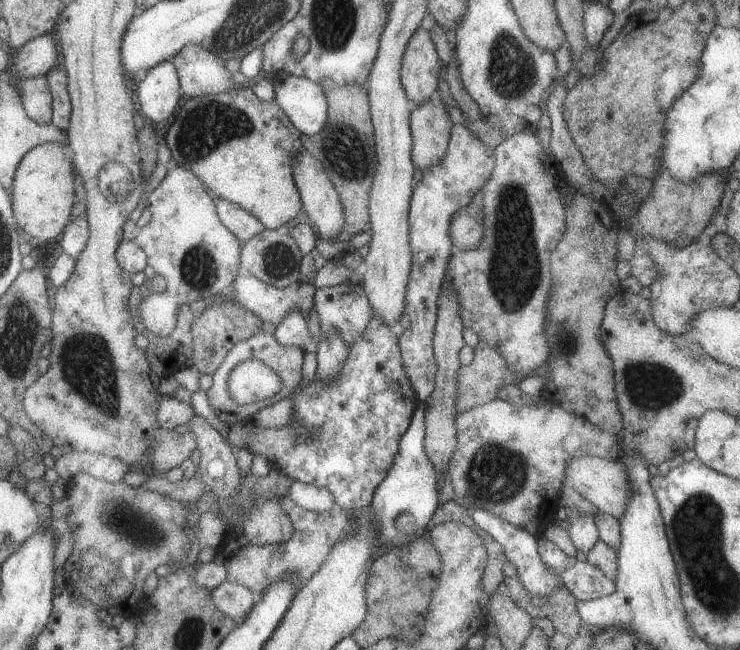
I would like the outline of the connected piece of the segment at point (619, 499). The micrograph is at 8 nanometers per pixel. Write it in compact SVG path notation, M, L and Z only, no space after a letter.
M589 455L575 456L566 461L561 485L570 487L601 513L619 519L628 498L624 464L616 459L601 459Z

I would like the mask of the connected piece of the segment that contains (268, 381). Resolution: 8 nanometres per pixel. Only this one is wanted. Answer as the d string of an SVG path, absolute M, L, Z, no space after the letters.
M250 359L236 365L228 377L228 392L239 405L257 403L274 396L282 381L259 360Z

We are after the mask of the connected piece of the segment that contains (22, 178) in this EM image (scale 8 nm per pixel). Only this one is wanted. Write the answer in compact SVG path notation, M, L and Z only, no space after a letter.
M42 143L41 145L36 145L31 148L22 158L19 164L17 164L17 169L15 170L12 188L10 191L10 208L12 209L12 216L15 220L16 227L18 227L25 235L31 238L31 242L34 243L44 243L57 241L62 234L63 228L70 222L71 208L74 202L74 185L73 185L73 166L69 159L64 156L64 151L62 150L63 145L57 145L54 143Z

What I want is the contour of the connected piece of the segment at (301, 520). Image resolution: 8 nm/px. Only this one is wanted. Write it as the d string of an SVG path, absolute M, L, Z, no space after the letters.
M286 496L279 500L294 529L292 538L287 540L287 543L252 546L242 535L239 535L237 540L242 545L239 550L237 550L237 540L227 540L225 546L221 546L214 556L214 562L225 568L226 581L245 586L256 597L273 581L283 577L290 578L290 583L296 586L297 592L320 568L332 545L347 533L352 533L356 525L353 522L353 513L340 510L338 507L325 513L317 513L296 506Z

